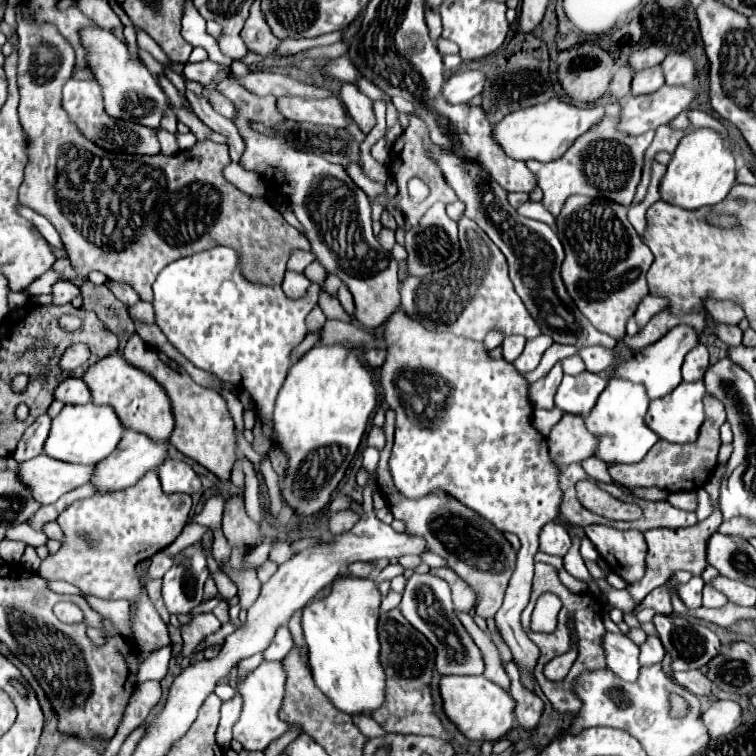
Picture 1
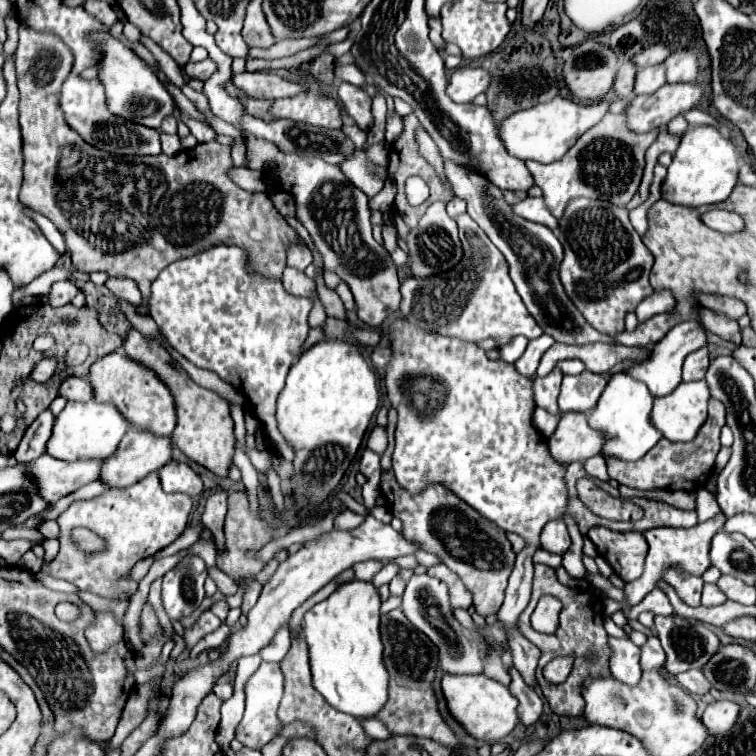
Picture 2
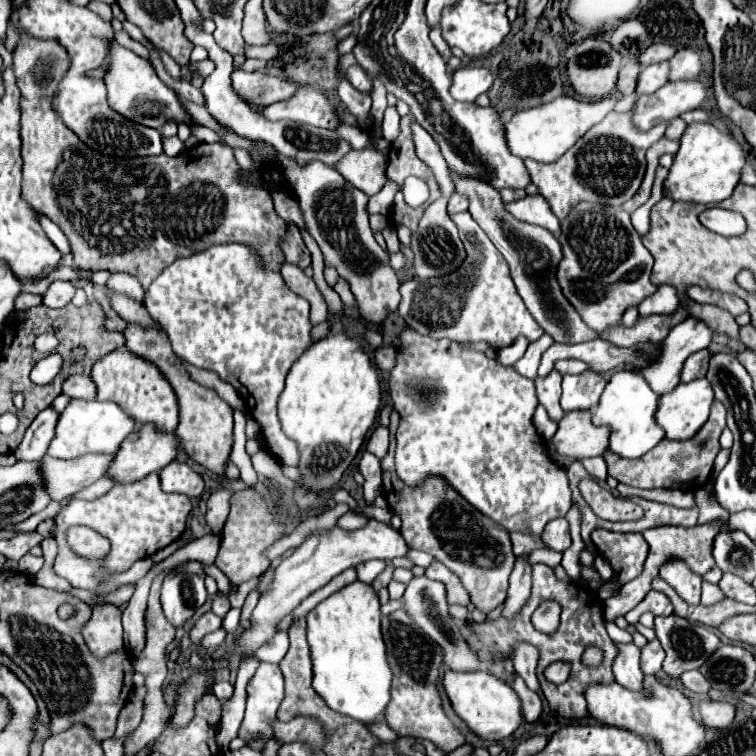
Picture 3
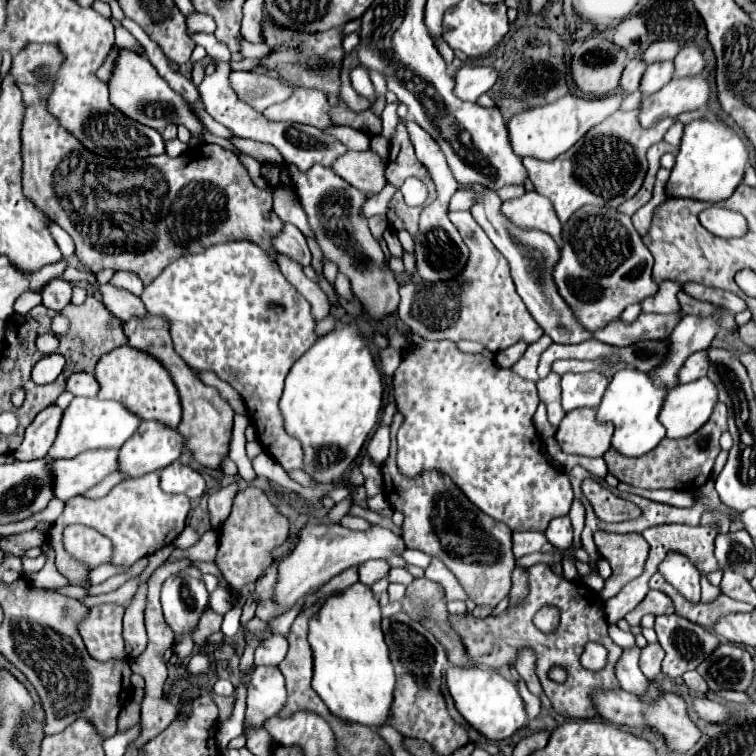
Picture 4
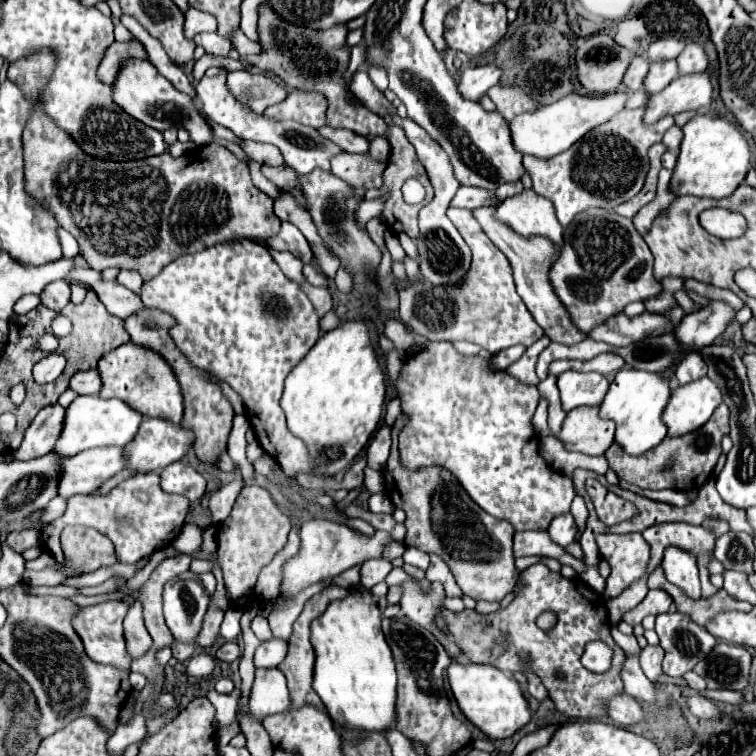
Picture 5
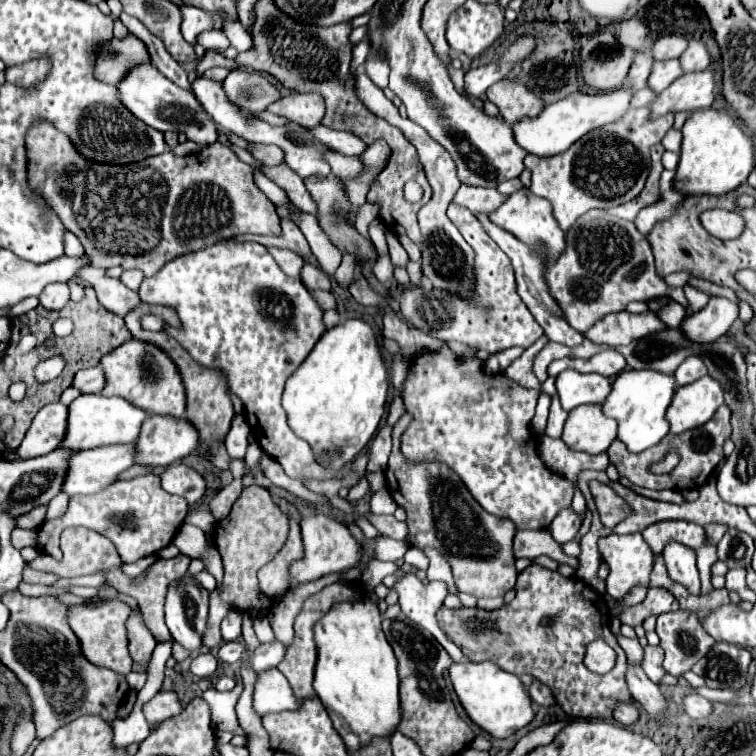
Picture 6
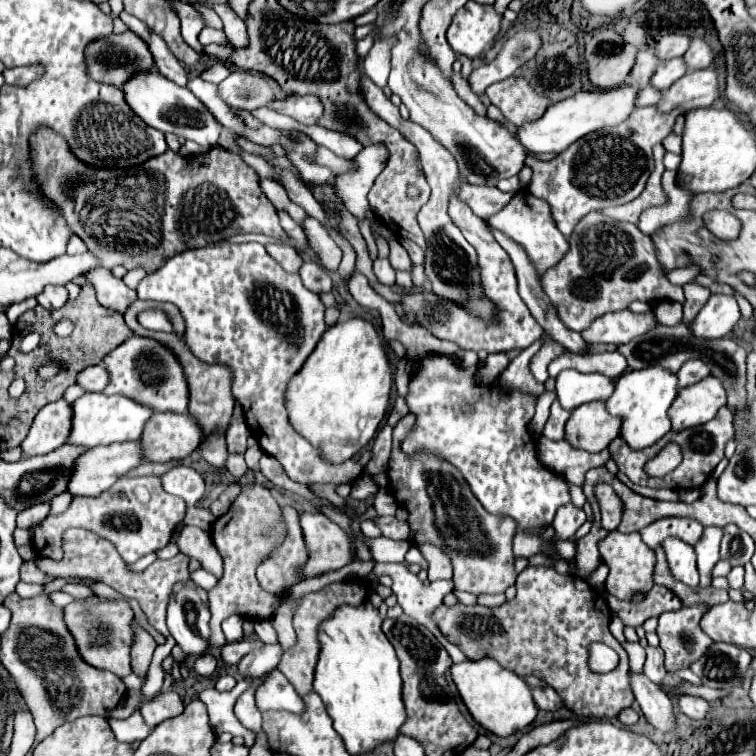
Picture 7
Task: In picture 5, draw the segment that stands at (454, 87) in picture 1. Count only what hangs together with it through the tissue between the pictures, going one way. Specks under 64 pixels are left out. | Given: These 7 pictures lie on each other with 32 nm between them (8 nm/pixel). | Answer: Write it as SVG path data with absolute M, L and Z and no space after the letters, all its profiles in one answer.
M488 64L488 66L476 66L476 68L464 68L458 92L466 100L480 100L492 84L498 84L502 70L498 66Z

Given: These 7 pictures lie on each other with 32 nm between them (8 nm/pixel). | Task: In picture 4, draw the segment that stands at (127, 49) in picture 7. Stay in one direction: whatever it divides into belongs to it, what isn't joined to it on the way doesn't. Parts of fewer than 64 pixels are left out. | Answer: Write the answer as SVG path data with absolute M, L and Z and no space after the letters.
M112 46L112 50L110 50L110 54L106 56L106 60L104 60L104 64L98 68L98 72L96 72L96 76L102 80L102 82L108 82L110 78L112 78L112 72L114 72L114 66L116 66L116 60L118 60L118 56L120 56L120 46Z

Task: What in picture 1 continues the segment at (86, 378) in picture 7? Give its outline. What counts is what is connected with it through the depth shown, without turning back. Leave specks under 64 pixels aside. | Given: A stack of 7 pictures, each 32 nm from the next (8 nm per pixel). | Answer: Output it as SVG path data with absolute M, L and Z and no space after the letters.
M66 378L60 382L60 388L56 388L56 400L64 404L86 404L92 400L92 394L82 378Z

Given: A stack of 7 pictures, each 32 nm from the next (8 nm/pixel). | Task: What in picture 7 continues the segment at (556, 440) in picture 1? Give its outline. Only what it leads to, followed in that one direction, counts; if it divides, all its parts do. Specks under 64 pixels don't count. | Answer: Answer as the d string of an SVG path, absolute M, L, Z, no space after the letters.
M604 400L588 402L572 410L566 424L568 442L588 452L600 452L620 434L620 422L620 416L608 414Z

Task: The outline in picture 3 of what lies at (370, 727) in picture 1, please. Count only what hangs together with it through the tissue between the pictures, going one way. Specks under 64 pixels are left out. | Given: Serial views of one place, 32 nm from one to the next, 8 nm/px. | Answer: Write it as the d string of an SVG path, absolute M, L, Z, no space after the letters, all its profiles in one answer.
M382 720L380 724L372 724L370 732L374 732L376 736L380 736L380 740L384 740L384 742L388 742L388 744L398 742L398 738L400 738L388 724L384 724L384 720Z

